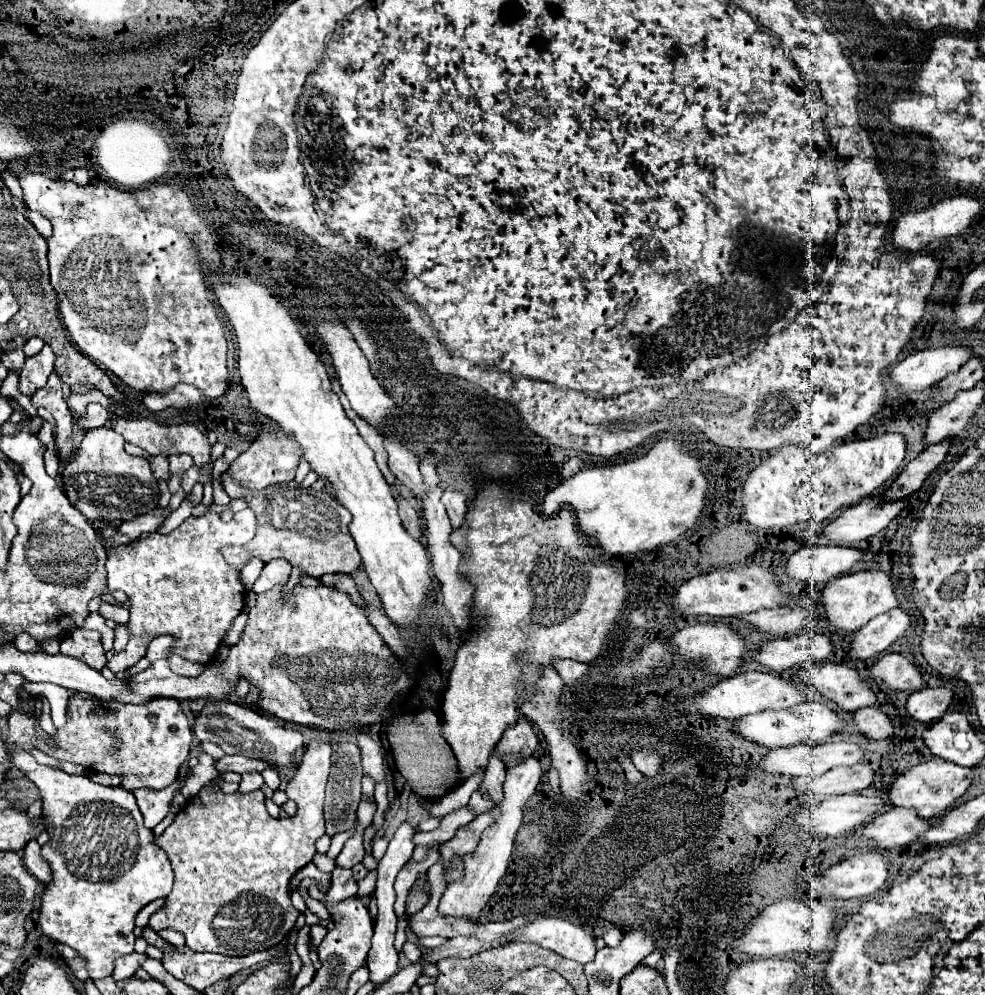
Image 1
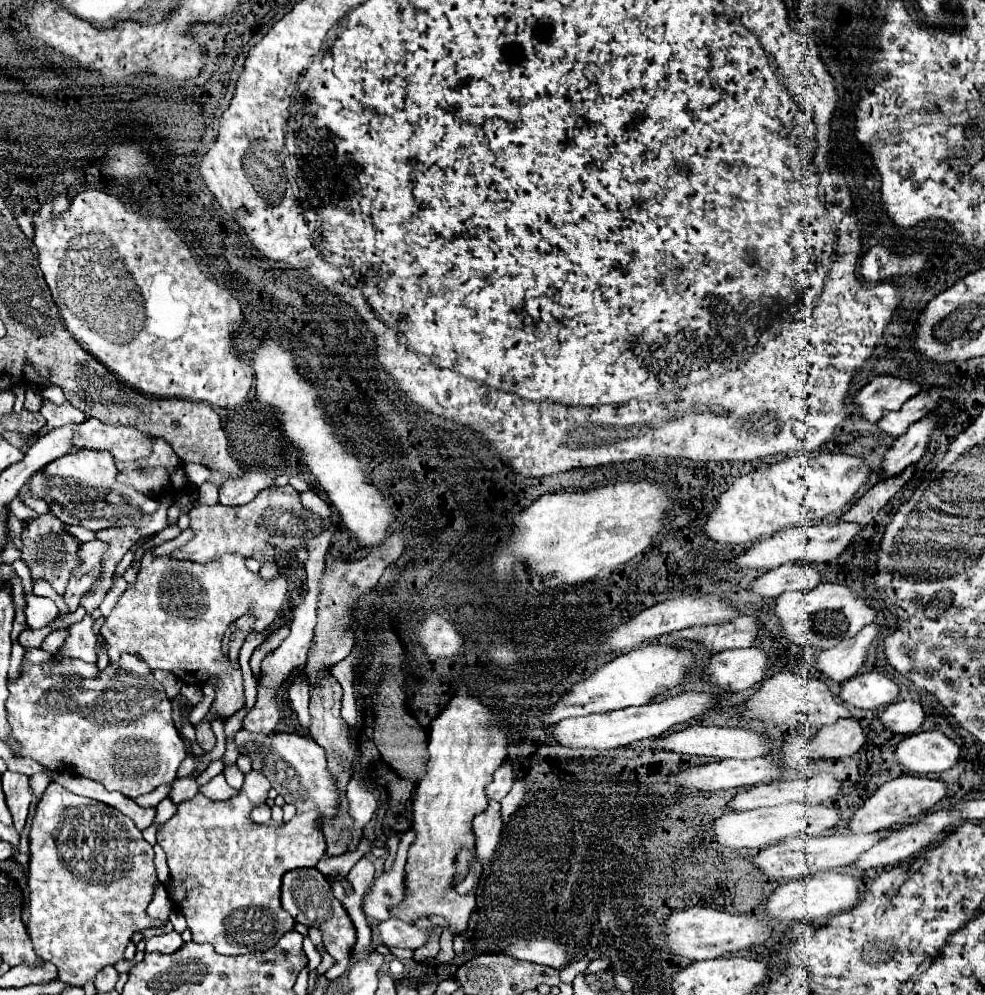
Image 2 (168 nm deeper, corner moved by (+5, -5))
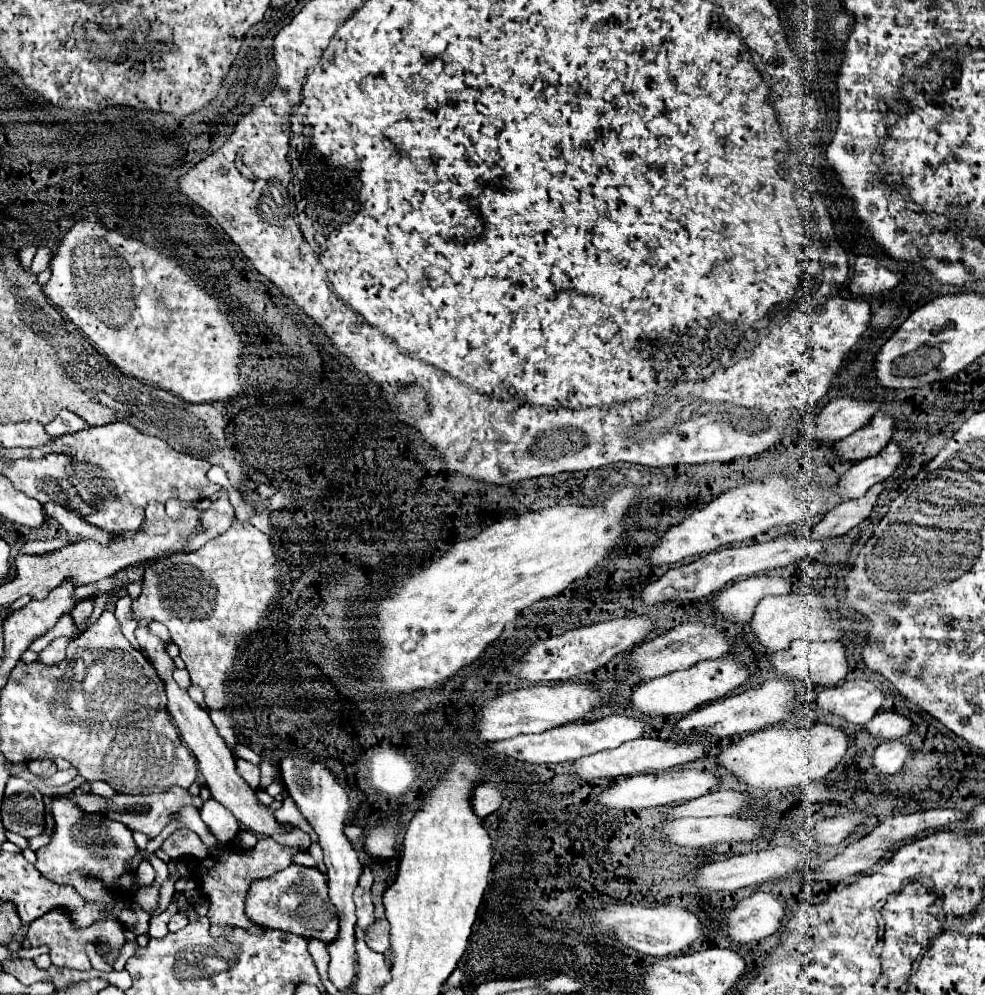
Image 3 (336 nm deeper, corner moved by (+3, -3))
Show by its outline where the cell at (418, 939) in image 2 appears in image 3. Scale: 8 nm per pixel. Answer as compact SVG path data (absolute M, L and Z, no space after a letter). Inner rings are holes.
M378 919L372 925L368 925L368 929L366 929L366 945L376 953L384 953L386 949L390 949L388 921L386 919Z

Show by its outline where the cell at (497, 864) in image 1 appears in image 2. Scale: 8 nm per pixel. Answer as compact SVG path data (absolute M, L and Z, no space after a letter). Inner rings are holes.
M518 779L518 781L514 783L512 791L510 791L506 797L500 799L500 805L502 805L502 811L500 811L500 813L502 813L502 825L508 825L512 813L518 809L520 801L524 799L524 795L526 795L526 783L524 783L522 779Z

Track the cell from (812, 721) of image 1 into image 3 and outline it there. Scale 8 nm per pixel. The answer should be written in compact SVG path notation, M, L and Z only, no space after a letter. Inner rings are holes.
M656 737L650 739L632 739L616 749L608 749L608 751L600 751L588 757L582 757L578 761L574 761L570 775L578 777L582 781L594 781L594 779L616 779L616 777L632 777L632 775L640 775L640 773L652 773L652 771L666 771L672 769L676 765L694 761L694 759L702 759L706 757L706 745L702 743L676 743L676 741L662 741Z

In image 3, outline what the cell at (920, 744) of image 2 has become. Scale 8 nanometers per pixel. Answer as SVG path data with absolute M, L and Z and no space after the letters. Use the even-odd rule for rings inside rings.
M900 741L880 743L872 753L872 769L882 775L894 775L902 769L904 761L910 757L910 749Z

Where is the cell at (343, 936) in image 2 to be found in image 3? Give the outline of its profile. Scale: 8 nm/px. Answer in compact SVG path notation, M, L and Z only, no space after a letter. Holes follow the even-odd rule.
M290 865L268 879L256 879L248 889L246 917L266 929L282 929L324 943L330 943L330 939L338 935L338 913L328 899L326 877L312 867Z

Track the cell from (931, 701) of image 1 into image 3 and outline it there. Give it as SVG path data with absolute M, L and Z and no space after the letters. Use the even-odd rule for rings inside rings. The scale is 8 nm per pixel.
M880 711L864 725L864 729L878 741L892 741L904 737L912 729L912 721L896 711Z

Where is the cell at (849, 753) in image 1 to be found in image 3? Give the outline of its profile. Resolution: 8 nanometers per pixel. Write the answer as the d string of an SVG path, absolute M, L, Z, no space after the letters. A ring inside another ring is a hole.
M668 769L656 775L634 775L626 777L622 781L616 781L612 787L602 791L596 801L608 809L648 809L658 805L672 805L672 803L684 803L696 797L706 795L712 787L720 783L720 777L710 771L690 771L690 769Z

